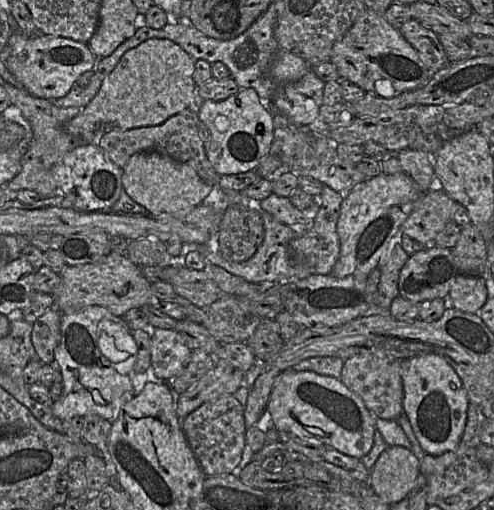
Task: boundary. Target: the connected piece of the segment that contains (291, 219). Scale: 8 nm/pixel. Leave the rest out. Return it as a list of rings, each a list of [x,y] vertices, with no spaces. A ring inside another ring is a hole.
[[[274,193],[263,200],[263,209],[287,225],[310,224],[316,218],[320,208],[320,195],[314,196],[314,203],[304,210],[296,208],[289,197],[281,197]]]

